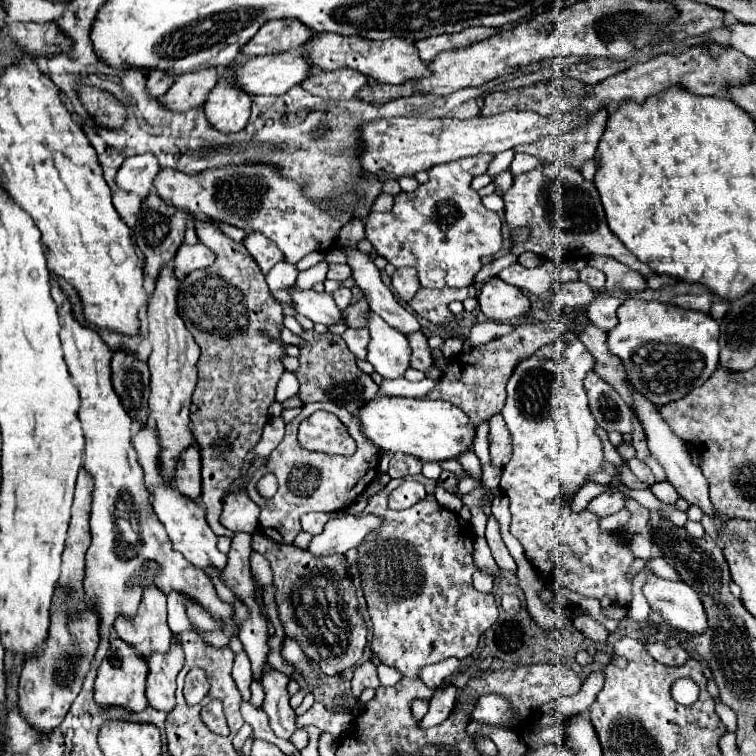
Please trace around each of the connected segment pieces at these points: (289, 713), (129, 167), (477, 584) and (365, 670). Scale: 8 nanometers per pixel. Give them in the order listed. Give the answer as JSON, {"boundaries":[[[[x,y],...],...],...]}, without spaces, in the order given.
{"boundaries":[[[[272,670],[262,676],[262,686],[266,692],[262,710],[268,714],[270,728],[278,738],[290,738],[296,730],[296,714],[288,704],[290,700],[290,694],[286,690],[288,680],[290,678],[278,670]]],[[[150,152],[126,158],[116,174],[116,186],[124,192],[134,192],[140,198],[146,198],[154,188],[154,178],[158,172],[158,160]]],[[[476,570],[474,576],[472,576],[472,582],[474,582],[474,588],[480,590],[480,592],[492,592],[492,576],[488,576],[484,570]]],[[[368,660],[362,662],[356,670],[354,670],[354,678],[352,678],[352,694],[350,696],[360,696],[366,688],[378,688],[380,680],[376,676],[376,666]]]]}

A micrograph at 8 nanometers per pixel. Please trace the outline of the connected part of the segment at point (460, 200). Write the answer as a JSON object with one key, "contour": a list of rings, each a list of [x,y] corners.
{"contour":[[[476,154],[432,166],[428,182],[414,192],[400,192],[394,208],[384,214],[370,214],[366,220],[366,240],[374,252],[396,268],[416,268],[420,286],[424,288],[464,288],[484,266],[484,258],[492,258],[502,248],[502,222],[496,212],[484,208],[480,196],[470,188],[478,172],[486,172],[492,154]]]}

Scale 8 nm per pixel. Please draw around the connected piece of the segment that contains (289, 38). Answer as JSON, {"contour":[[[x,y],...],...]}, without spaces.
{"contour":[[[296,18],[268,20],[256,32],[256,36],[246,46],[242,46],[242,52],[246,56],[262,56],[262,54],[300,50],[310,38],[312,30]]]}

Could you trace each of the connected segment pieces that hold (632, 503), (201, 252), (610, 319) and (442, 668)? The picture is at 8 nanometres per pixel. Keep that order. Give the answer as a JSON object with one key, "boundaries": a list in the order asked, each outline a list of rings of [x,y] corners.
{"boundaries":[[[[626,498],[626,508],[632,514],[630,520],[628,520],[628,524],[626,524],[626,532],[628,534],[640,534],[640,532],[644,532],[646,522],[650,518],[650,512],[642,504],[638,504],[636,500],[632,500],[632,498]]],[[[200,242],[194,246],[182,244],[174,256],[174,268],[178,274],[186,276],[194,270],[208,268],[214,260],[216,260],[216,254],[210,248],[206,248],[204,244],[200,244]]],[[[598,298],[596,302],[592,302],[590,306],[588,306],[588,312],[586,312],[586,316],[588,316],[588,320],[594,324],[594,326],[598,326],[598,328],[602,328],[602,330],[612,330],[614,326],[616,326],[616,322],[618,322],[618,318],[616,318],[616,310],[618,310],[618,306],[622,304],[622,300],[618,300],[618,298]]],[[[448,658],[448,660],[442,660],[438,664],[424,666],[420,670],[420,676],[422,676],[422,682],[428,688],[438,688],[446,678],[454,676],[458,670],[460,670],[460,660],[458,658]]]]}

